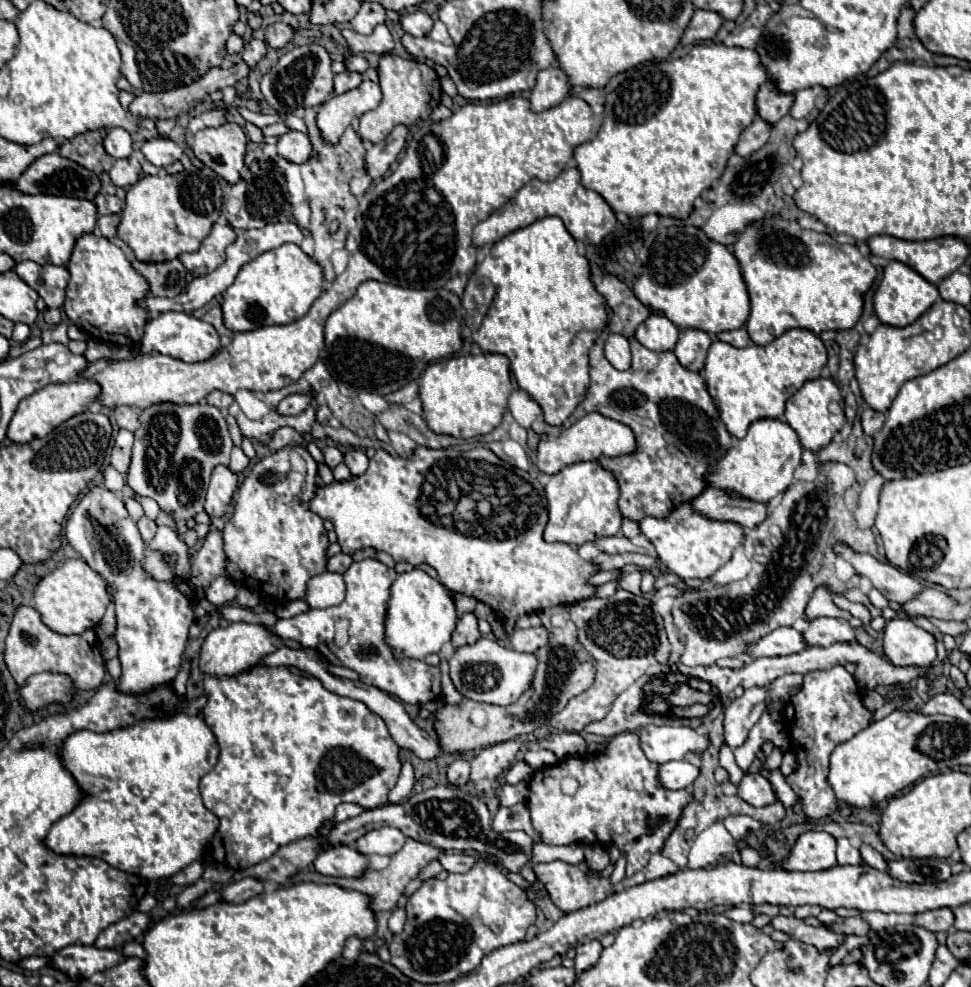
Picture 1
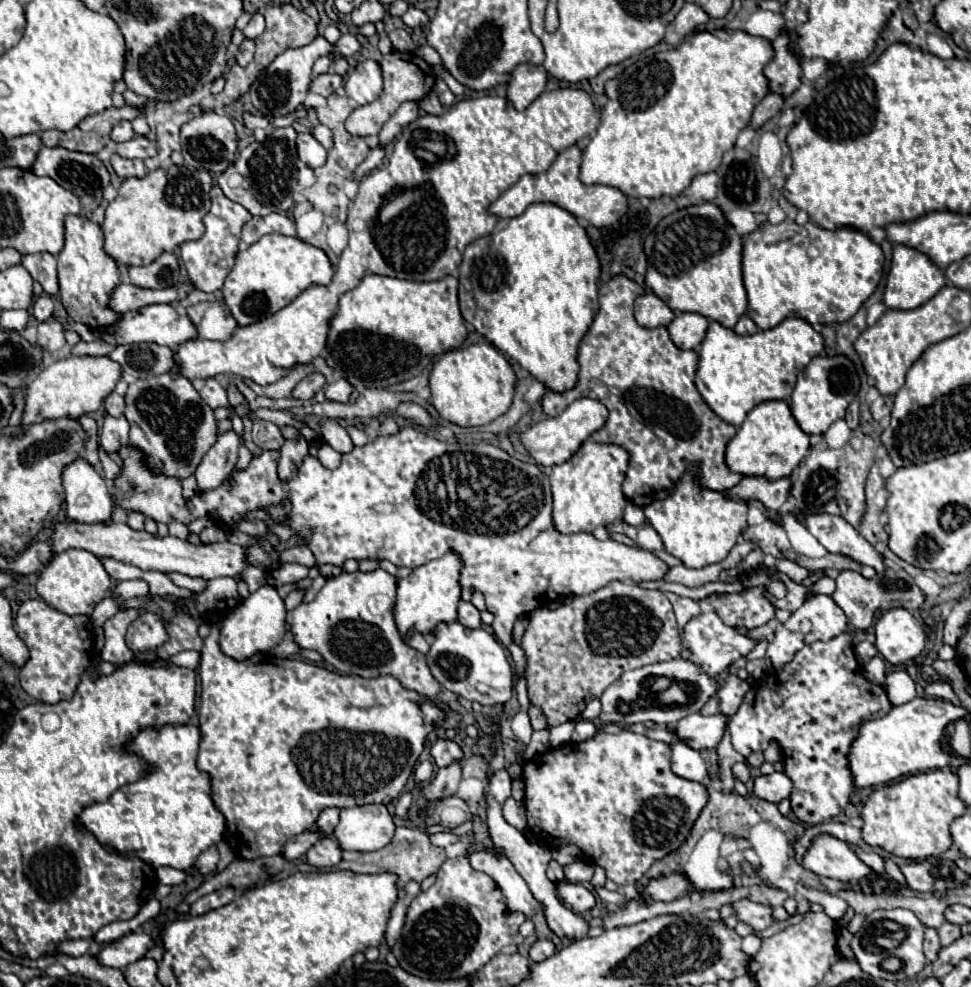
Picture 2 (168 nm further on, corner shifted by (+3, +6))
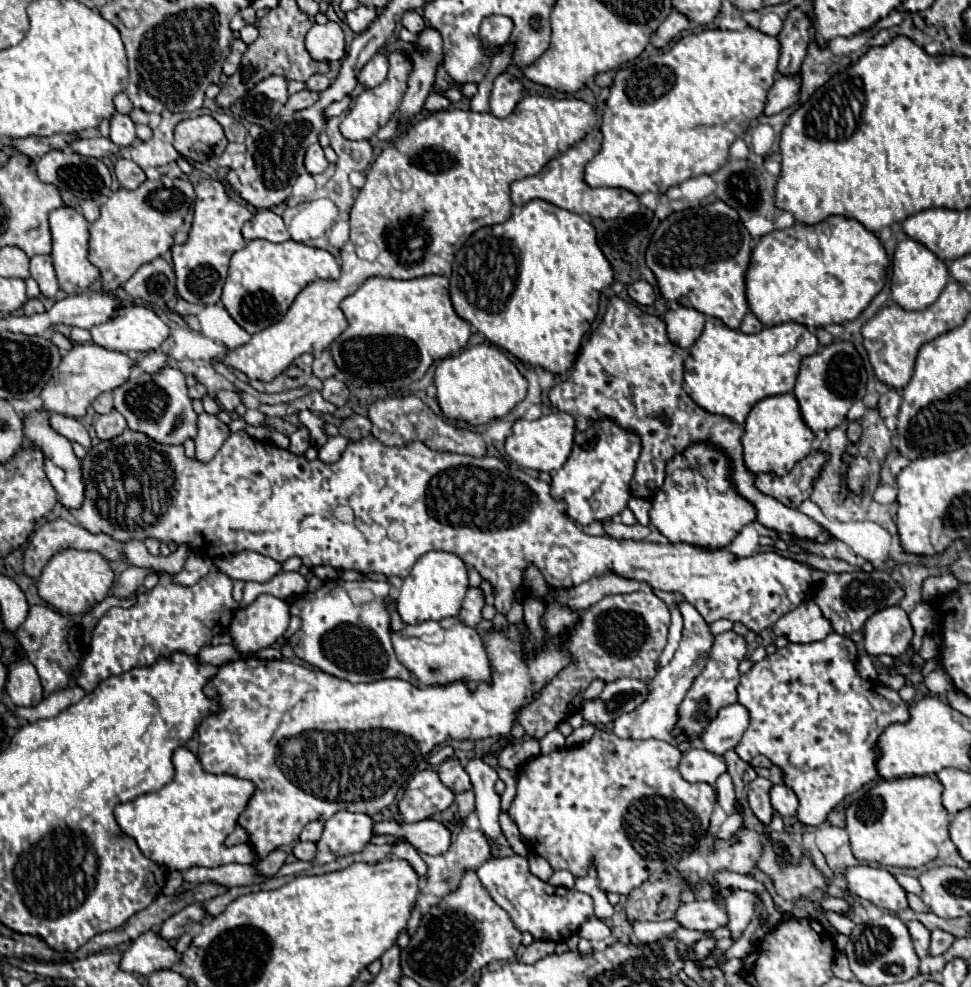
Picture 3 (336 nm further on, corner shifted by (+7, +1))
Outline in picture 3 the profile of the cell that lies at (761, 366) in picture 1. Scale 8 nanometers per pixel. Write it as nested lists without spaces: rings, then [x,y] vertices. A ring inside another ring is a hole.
[[[711,316],[685,360],[683,388],[707,412],[723,414],[743,424],[749,410],[759,400],[791,392],[801,360],[817,350],[819,342],[815,334],[797,322],[785,322],[771,328],[767,326],[757,334],[743,334],[727,328],[719,318]]]

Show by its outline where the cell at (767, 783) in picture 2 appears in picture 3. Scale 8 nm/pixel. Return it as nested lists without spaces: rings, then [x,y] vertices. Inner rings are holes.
[[[779,784],[771,788],[771,804],[781,816],[795,816],[799,800],[791,788],[787,788],[785,784]]]

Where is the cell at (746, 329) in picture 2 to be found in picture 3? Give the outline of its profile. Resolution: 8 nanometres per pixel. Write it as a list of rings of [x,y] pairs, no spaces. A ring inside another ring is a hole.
[[[747,312],[739,330],[745,332],[745,334],[755,334],[755,332],[761,332],[763,330],[763,324],[757,320],[757,316],[753,312]]]

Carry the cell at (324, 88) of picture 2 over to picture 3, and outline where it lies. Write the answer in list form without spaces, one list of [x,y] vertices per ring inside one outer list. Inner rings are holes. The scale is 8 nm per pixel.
[[[301,90],[301,92],[293,94],[293,96],[289,96],[289,100],[287,100],[285,108],[289,108],[289,110],[303,110],[303,108],[313,106],[313,104],[317,102],[317,98],[319,98],[319,94],[317,94],[317,92]]]

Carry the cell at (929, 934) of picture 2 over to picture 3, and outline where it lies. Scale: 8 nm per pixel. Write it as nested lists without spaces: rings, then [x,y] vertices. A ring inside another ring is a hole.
[[[909,920],[905,924],[909,928],[909,934],[911,934],[911,940],[913,940],[913,948],[915,948],[917,956],[925,958],[929,954],[929,930],[917,920]]]

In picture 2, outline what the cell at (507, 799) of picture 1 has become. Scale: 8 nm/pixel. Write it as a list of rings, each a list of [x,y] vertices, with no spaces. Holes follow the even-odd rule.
[[[509,797],[505,803],[503,803],[503,817],[509,825],[517,827],[519,831],[525,831],[527,829],[527,819],[525,819],[525,811],[523,811],[523,803],[515,801],[513,797]]]

